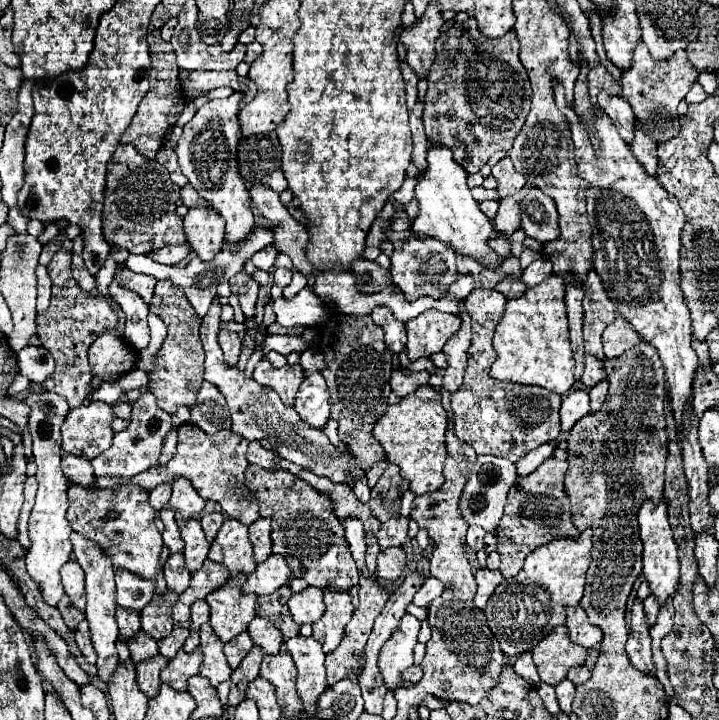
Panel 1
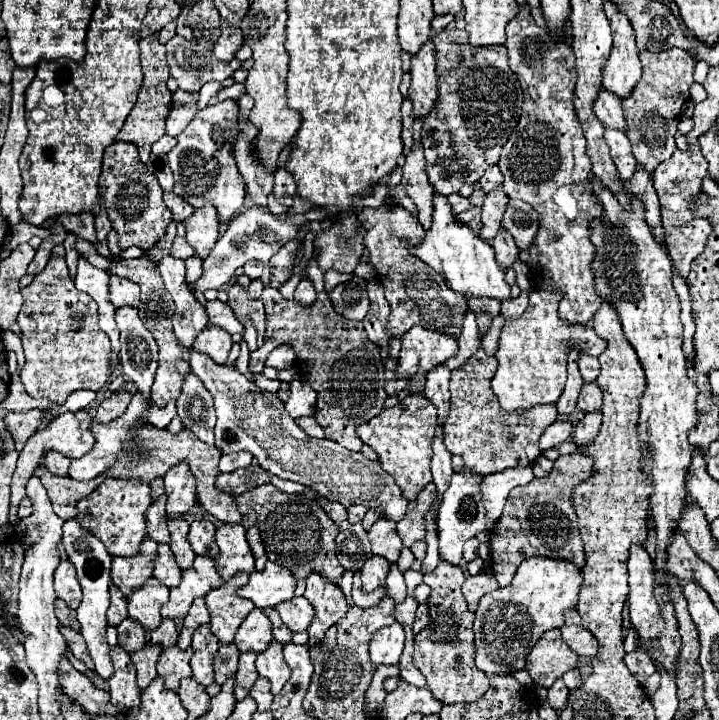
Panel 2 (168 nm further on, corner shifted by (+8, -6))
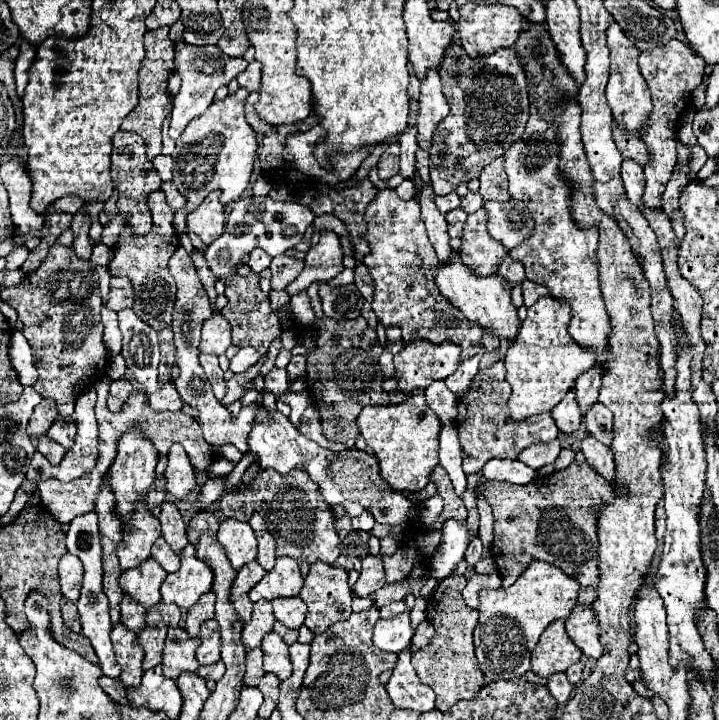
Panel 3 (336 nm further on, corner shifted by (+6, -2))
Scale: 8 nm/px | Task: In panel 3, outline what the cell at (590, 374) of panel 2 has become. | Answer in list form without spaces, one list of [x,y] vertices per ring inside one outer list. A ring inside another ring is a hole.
[[[594,366],[588,372],[584,372],[576,380],[576,400],[580,406],[580,414],[586,416],[586,412],[596,404],[598,392],[600,392],[600,370]]]

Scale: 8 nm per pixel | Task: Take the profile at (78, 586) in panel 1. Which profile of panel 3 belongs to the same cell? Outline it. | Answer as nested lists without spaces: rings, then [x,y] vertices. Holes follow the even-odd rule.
[[[70,552],[60,558],[58,576],[60,576],[62,594],[72,602],[78,602],[80,588],[82,588],[82,574],[84,574],[84,566],[82,566],[80,558],[76,558]]]

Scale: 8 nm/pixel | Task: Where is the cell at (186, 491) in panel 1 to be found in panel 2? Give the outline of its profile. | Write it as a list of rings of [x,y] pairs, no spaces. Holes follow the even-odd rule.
[[[186,462],[170,468],[164,476],[168,514],[184,514],[196,504],[196,480]]]

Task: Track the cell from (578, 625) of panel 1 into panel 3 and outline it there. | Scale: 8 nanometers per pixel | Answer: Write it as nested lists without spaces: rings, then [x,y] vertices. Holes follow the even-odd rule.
[[[574,606],[572,614],[566,620],[566,630],[572,642],[582,650],[588,658],[600,658],[602,656],[602,644],[600,644],[600,626],[594,610],[590,606]]]

